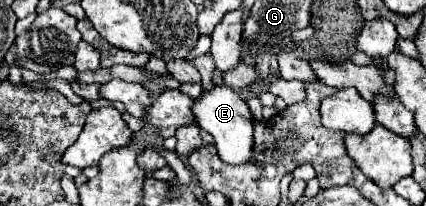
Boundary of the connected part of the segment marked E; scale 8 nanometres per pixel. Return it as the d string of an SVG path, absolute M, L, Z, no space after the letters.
M214 86L210 92L204 92L196 98L194 104L196 124L214 136L218 156L232 166L242 166L252 160L254 154L254 118L248 104L230 88Z

